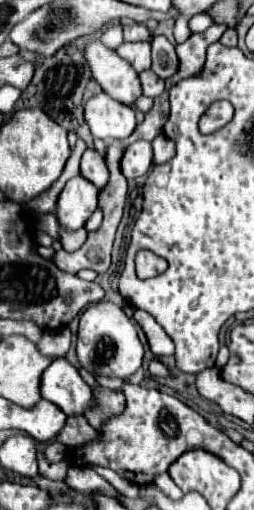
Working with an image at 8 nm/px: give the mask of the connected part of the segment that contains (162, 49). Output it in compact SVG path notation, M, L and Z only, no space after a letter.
M156 35L152 39L152 71L160 77L166 79L176 73L178 57L176 57L176 45L170 43L166 37Z

